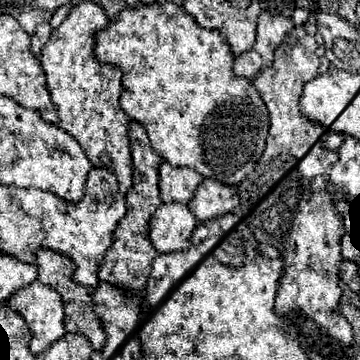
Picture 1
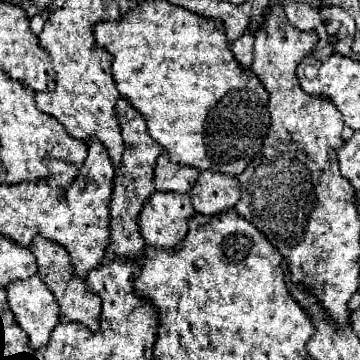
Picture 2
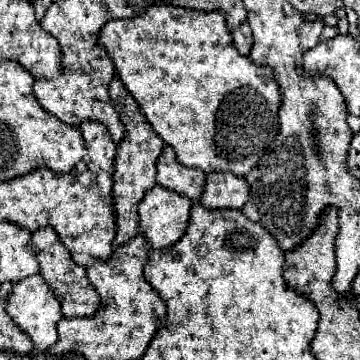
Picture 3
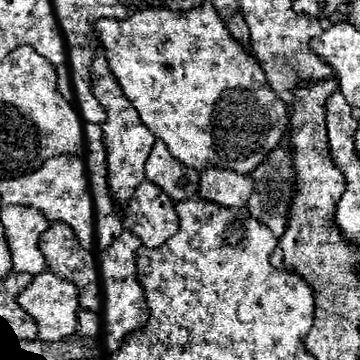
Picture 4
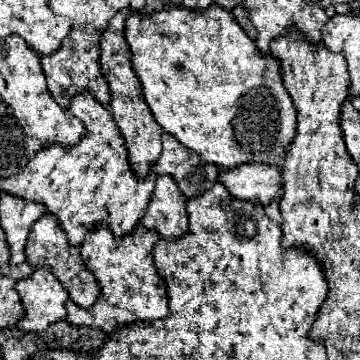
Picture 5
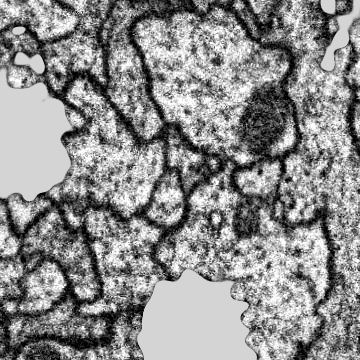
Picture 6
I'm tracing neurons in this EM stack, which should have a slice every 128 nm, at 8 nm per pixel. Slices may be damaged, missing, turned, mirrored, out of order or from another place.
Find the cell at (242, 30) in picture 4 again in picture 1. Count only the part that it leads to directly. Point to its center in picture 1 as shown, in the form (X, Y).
(247, 66)

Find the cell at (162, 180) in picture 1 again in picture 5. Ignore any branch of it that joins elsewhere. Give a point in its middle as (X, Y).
(193, 177)

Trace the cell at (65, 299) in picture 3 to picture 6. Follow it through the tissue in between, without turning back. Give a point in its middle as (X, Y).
(49, 236)

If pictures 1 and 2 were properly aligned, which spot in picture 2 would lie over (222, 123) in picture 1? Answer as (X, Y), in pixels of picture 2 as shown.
(214, 116)

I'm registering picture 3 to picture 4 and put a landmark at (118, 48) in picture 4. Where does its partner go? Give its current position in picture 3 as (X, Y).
(132, 47)

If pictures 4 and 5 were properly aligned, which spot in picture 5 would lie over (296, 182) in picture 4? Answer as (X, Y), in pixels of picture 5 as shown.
(304, 181)

